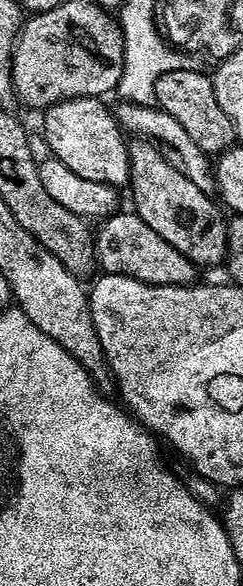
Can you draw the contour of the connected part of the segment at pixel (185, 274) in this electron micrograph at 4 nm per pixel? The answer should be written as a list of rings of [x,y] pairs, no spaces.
[[[114,213],[101,220],[102,228],[97,228],[94,235],[94,249],[96,252],[96,263],[107,275],[127,275],[133,279],[139,279],[145,283],[156,285],[172,285],[173,287],[184,287],[195,282],[194,274],[196,268],[180,249],[172,249],[152,225],[144,222],[137,213],[120,215]]]

